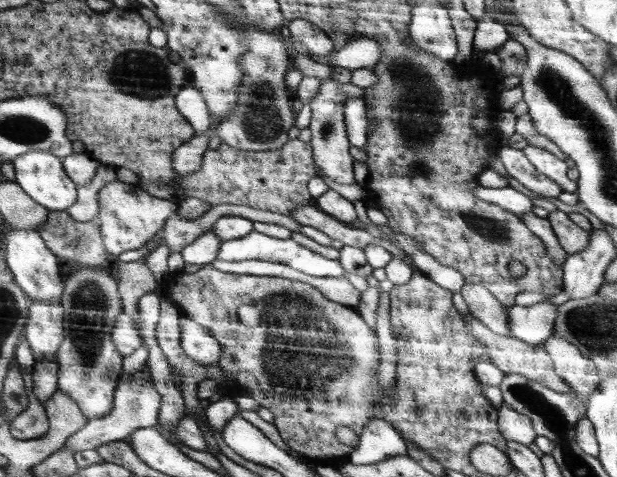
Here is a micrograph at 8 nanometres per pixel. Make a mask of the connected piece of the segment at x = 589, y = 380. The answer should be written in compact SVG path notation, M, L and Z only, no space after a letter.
M553 333L541 346L550 355L555 373L567 383L575 395L586 399L596 390L601 379L594 362L583 357L576 345Z

